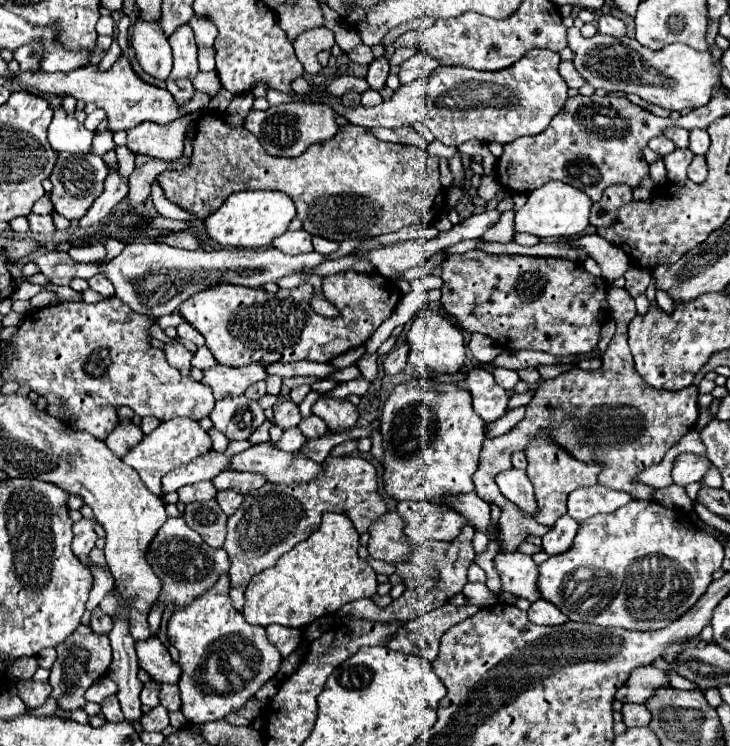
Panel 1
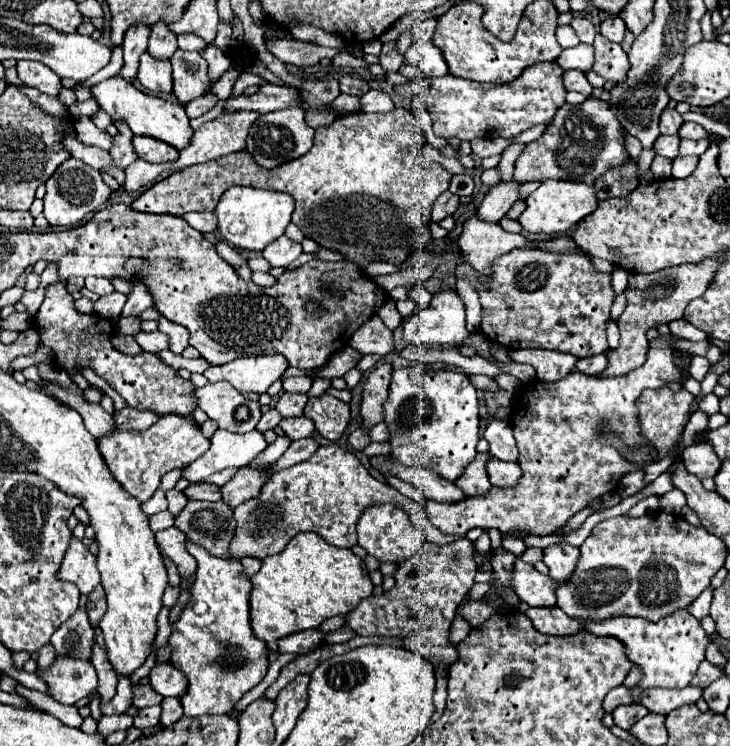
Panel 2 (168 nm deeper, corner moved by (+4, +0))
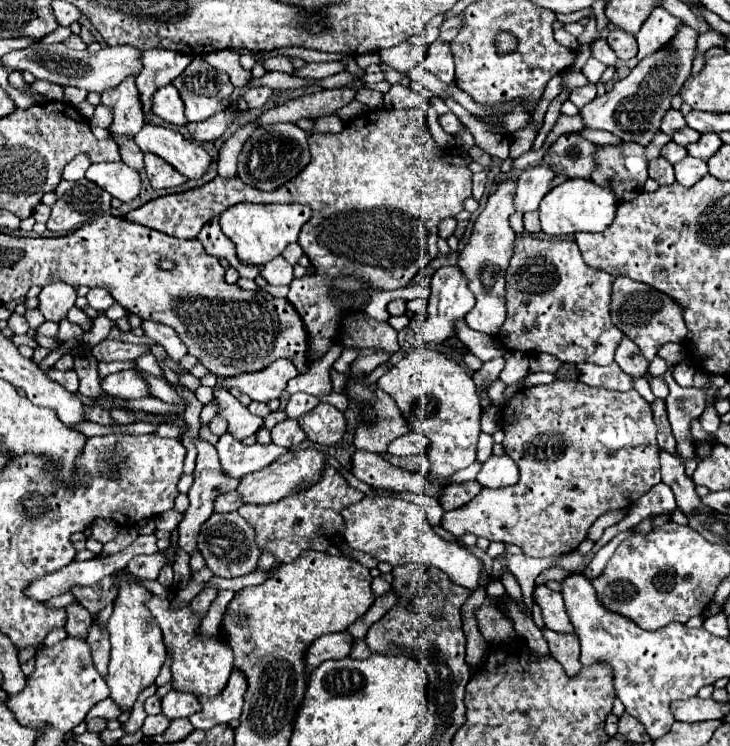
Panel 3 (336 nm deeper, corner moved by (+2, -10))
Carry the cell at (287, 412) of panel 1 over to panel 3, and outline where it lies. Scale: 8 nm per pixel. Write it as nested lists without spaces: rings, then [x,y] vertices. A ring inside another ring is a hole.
[[[298,392],[298,394],[292,394],[290,396],[290,400],[286,404],[286,414],[288,414],[288,418],[294,418],[296,420],[296,418],[304,416],[306,412],[310,412],[316,404],[318,404],[318,398],[310,396],[310,394]]]

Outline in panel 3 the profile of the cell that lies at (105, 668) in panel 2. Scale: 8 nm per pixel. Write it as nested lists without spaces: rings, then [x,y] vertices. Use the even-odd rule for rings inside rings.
[[[92,622],[92,628],[88,632],[86,638],[90,650],[92,650],[92,660],[94,660],[94,668],[100,672],[100,676],[106,676],[106,668],[108,668],[108,654],[110,654],[110,644],[108,644],[108,632],[106,628],[98,628],[96,622]]]

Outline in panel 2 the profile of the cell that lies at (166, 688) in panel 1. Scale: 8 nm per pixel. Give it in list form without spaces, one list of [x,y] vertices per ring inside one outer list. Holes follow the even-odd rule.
[[[164,698],[162,700],[162,716],[160,716],[160,726],[168,728],[176,720],[182,718],[182,704],[178,698]]]

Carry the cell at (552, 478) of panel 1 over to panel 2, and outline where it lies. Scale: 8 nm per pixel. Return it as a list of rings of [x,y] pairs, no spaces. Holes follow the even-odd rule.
[[[660,336],[658,340],[650,342],[648,358],[646,362],[624,376],[586,376],[582,372],[570,372],[566,378],[556,382],[542,382],[534,380],[530,384],[524,384],[518,388],[518,396],[514,402],[512,396],[512,414],[510,414],[510,426],[514,430],[514,438],[520,448],[520,468],[522,478],[516,486],[510,488],[498,488],[492,486],[486,494],[480,496],[468,496],[456,504],[440,504],[440,502],[426,502],[426,516],[430,522],[440,528],[444,534],[466,534],[472,528],[490,530],[496,528],[502,534],[508,532],[526,532],[536,536],[548,536],[558,534],[566,526],[566,522],[586,508],[592,500],[610,494],[618,490],[620,480],[636,470],[644,470],[644,466],[636,466],[630,462],[616,446],[600,442],[600,430],[606,430],[608,434],[614,434],[622,440],[628,448],[640,448],[646,444],[646,438],[640,434],[640,422],[638,422],[638,398],[642,390],[646,388],[662,388],[668,382],[680,382],[684,378],[684,372],[674,364],[674,350],[670,348],[670,342],[674,336]]]

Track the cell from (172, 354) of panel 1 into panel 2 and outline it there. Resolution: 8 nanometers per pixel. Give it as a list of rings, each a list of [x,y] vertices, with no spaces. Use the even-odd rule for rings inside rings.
[[[138,332],[134,336],[134,340],[138,342],[138,346],[144,350],[144,352],[160,352],[160,350],[166,350],[168,348],[168,338],[164,338],[164,334],[160,332]]]

